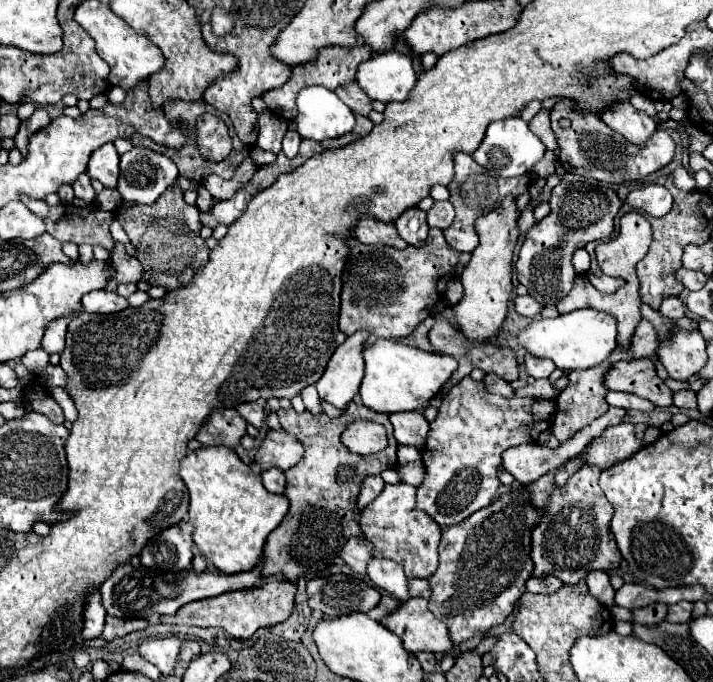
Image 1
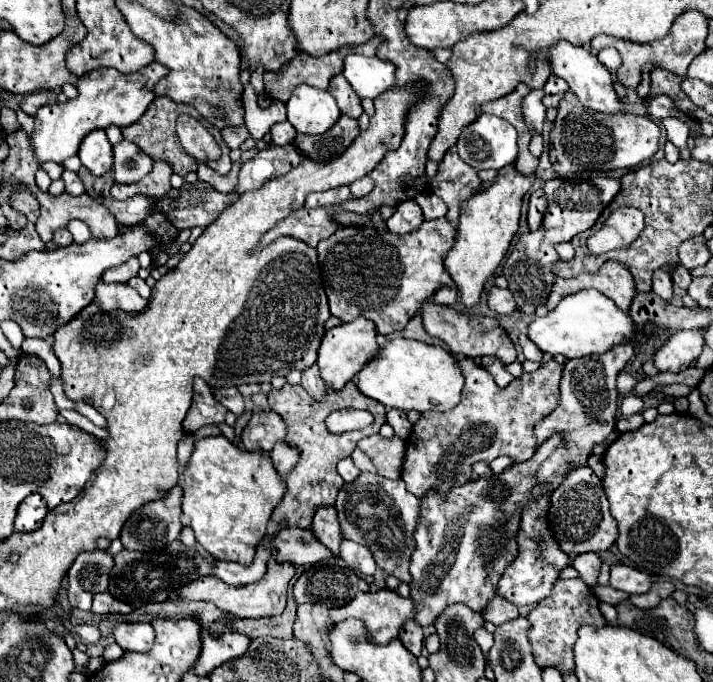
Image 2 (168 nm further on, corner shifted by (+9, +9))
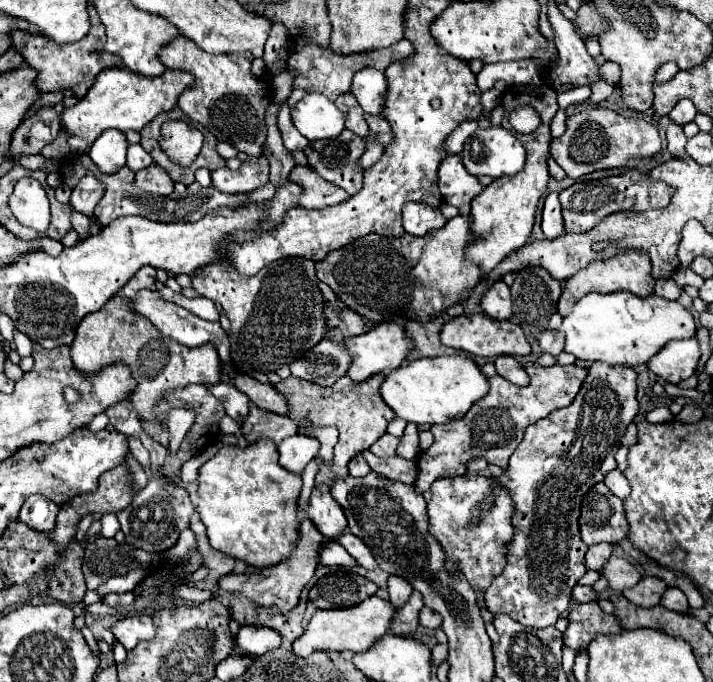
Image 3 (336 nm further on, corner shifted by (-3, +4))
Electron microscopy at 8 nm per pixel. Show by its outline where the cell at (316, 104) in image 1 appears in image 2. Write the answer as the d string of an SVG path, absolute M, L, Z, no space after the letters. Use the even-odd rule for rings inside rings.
M298 85L286 103L288 121L298 129L298 133L320 135L328 131L340 117L340 109L334 97L310 85Z

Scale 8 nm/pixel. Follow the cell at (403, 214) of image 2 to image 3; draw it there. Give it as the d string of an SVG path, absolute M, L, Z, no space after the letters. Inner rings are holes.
M410 202L402 210L404 230L412 236L424 236L430 230L442 228L448 220L440 214L440 208L432 208L422 202Z

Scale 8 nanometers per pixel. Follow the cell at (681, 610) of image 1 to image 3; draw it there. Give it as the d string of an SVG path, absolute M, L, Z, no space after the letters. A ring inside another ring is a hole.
M642 576L640 582L638 582L634 588L624 590L622 594L624 594L630 602L634 602L636 606L650 608L650 606L656 606L656 604L660 602L660 596L662 596L664 590L666 590L664 580L652 578L652 576Z

